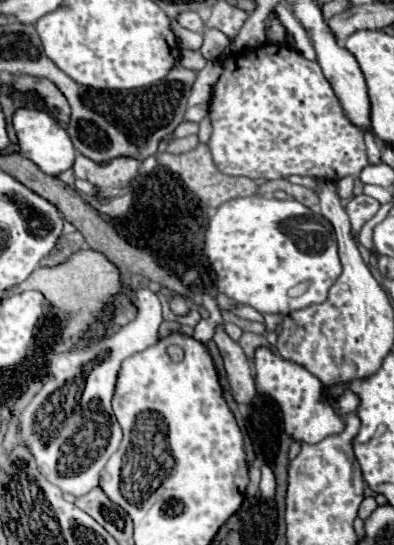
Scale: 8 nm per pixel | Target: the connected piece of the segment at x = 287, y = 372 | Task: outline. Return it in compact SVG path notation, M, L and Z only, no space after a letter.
M256 348L254 352L254 384L256 384L256 394L266 396L274 400L284 416L284 430L286 434L296 440L296 442L306 442L306 444L316 444L328 436L336 436L344 430L344 420L336 412L336 408L328 402L324 386L310 370L304 366L282 358L276 350L272 348Z

